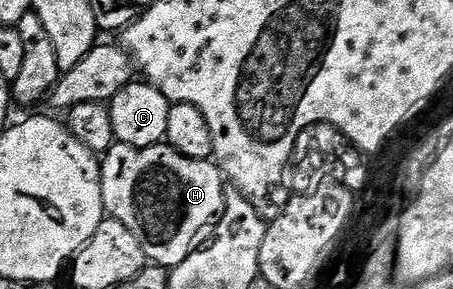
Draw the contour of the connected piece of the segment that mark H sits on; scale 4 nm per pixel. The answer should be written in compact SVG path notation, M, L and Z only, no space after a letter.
M115 145L106 152L105 155L101 156L100 166L102 169L102 210L109 218L120 221L120 225L124 225L124 229L128 229L128 233L132 233L132 237L140 243L140 249L146 255L147 260L153 266L164 267L167 269L173 269L179 267L190 252L195 250L198 238L202 234L209 232L211 229L218 226L218 218L224 213L226 208L226 193L227 188L224 186L224 176L221 171L218 170L217 166L210 159L188 159L183 155L175 151L173 147L169 145L159 145L157 147L146 147L143 151L137 151L135 147L124 147L121 145Z

